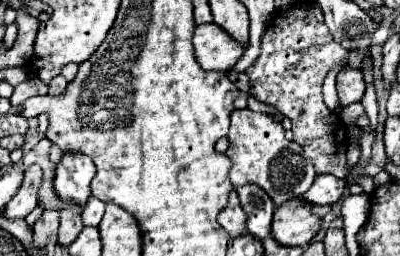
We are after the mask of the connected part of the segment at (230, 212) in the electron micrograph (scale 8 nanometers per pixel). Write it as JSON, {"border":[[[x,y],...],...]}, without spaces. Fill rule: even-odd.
{"border":[[[233,189],[233,191],[229,193],[227,207],[219,213],[217,221],[219,221],[219,225],[221,225],[231,237],[235,237],[235,235],[239,235],[239,233],[247,233],[245,219],[247,219],[247,217],[245,217],[245,213],[243,213],[243,209],[241,209],[241,205],[239,205],[237,191]]]}

